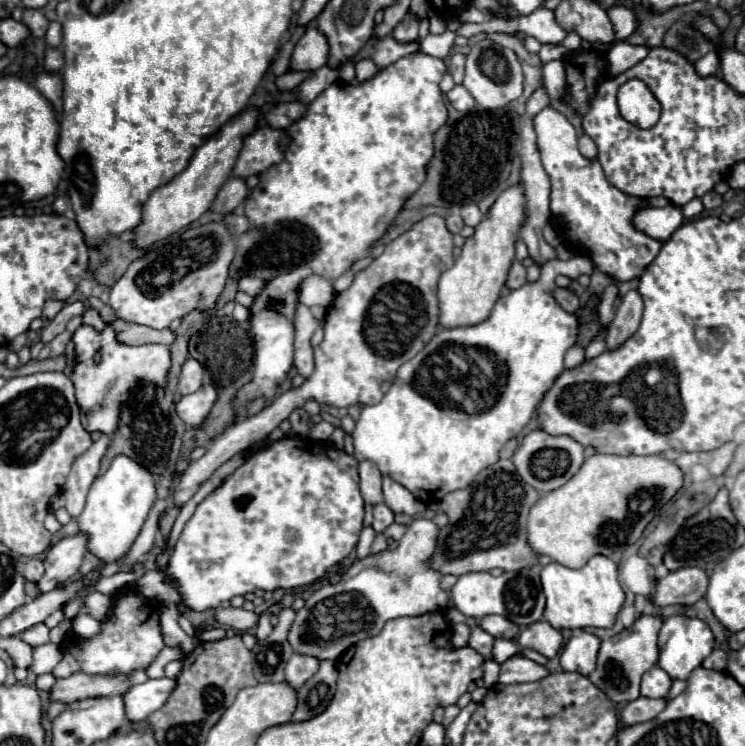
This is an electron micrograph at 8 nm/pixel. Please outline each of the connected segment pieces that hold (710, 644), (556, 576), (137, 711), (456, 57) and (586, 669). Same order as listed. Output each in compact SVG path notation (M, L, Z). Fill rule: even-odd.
M670 617L664 621L658 633L658 665L672 677L672 679L688 679L688 675L702 665L702 661L712 653L714 649L714 635L710 627L696 619L696 617Z
M594 555L584 567L568 569L560 563L542 567L542 589L546 595L544 619L556 629L612 627L624 603L624 591L618 583L618 565L604 555Z
M162 677L162 679L148 679L146 683L130 687L124 693L126 721L144 721L150 713L154 713L166 703L174 685L176 685L174 679Z
M464 53L450 55L448 73L454 77L454 83L462 83L462 79L464 79L464 63L466 63L466 55Z
M576 633L560 653L560 665L564 671L574 671L580 675L590 675L596 669L596 653L600 639L594 633Z

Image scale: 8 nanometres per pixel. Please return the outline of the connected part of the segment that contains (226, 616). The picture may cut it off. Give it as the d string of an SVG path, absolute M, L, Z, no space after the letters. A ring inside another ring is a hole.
M222 605L216 609L216 621L232 627L238 633L246 633L256 627L256 613L244 611L244 609L234 609L230 605Z

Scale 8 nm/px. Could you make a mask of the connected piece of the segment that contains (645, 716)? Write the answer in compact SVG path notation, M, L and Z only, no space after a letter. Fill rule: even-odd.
M638 697L636 701L630 701L624 711L622 711L622 721L626 725L634 723L644 723L654 719L666 705L666 699L648 699L648 697Z

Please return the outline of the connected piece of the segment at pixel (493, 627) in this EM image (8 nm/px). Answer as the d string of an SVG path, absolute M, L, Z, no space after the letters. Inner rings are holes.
M488 615L484 619L480 619L480 627L484 631L488 631L492 637L502 637L502 639L516 639L520 627L512 625L512 621L508 621L506 617L500 615Z

